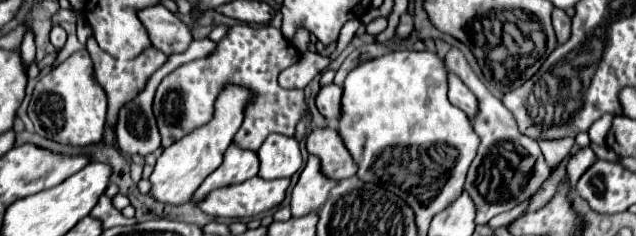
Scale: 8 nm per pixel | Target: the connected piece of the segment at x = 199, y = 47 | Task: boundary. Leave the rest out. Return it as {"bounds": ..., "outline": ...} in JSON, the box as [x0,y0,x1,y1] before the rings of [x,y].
{"bounds":[115,37,217,157],"outline":[[[205,37],[205,39],[193,41],[191,47],[189,47],[185,53],[181,53],[181,55],[171,55],[171,57],[167,59],[167,63],[149,79],[147,87],[145,87],[133,101],[129,101],[129,103],[119,111],[119,121],[117,121],[117,131],[115,131],[115,133],[117,133],[117,147],[119,147],[123,153],[127,153],[127,155],[143,155],[143,157],[145,157],[145,155],[153,153],[153,151],[161,145],[159,131],[157,131],[157,125],[155,125],[155,117],[153,117],[153,113],[151,113],[151,103],[153,103],[153,95],[155,95],[155,89],[157,89],[159,81],[161,81],[167,73],[171,73],[173,69],[177,69],[179,65],[183,65],[183,63],[187,63],[187,61],[191,61],[191,59],[199,59],[199,57],[209,55],[209,53],[213,51],[213,47],[217,47],[217,43],[211,41],[209,37]]]}

